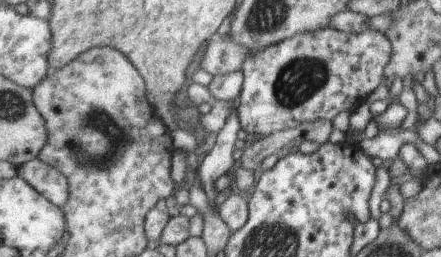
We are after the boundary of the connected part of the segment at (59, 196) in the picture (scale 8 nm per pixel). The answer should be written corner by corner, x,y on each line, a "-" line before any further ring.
38,158
16,167
16,177
24,178
39,195
55,206
62,207
68,202
68,182
56,169

